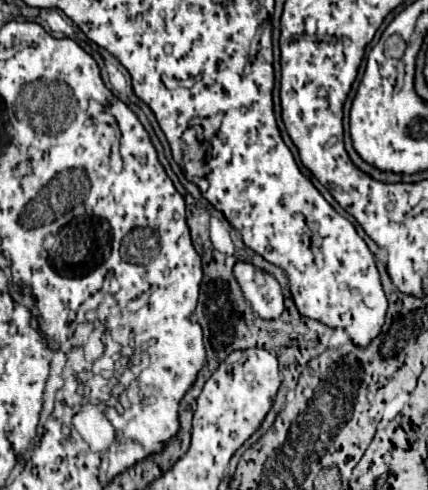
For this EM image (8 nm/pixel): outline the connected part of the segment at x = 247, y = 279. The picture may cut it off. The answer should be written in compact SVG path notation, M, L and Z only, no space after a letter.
M236 263L234 275L242 287L244 299L250 303L254 313L258 313L258 317L272 321L274 317L282 315L282 311L284 311L282 289L278 287L278 281L270 273L258 269L250 263Z

